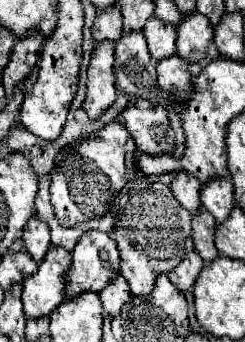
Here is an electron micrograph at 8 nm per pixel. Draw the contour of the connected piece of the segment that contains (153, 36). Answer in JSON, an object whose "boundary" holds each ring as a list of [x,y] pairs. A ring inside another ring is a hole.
{"boundary":[[[150,18],[148,26],[144,26],[142,32],[148,40],[150,56],[154,60],[162,60],[176,54],[176,30],[172,24],[166,24],[158,18]]]}

